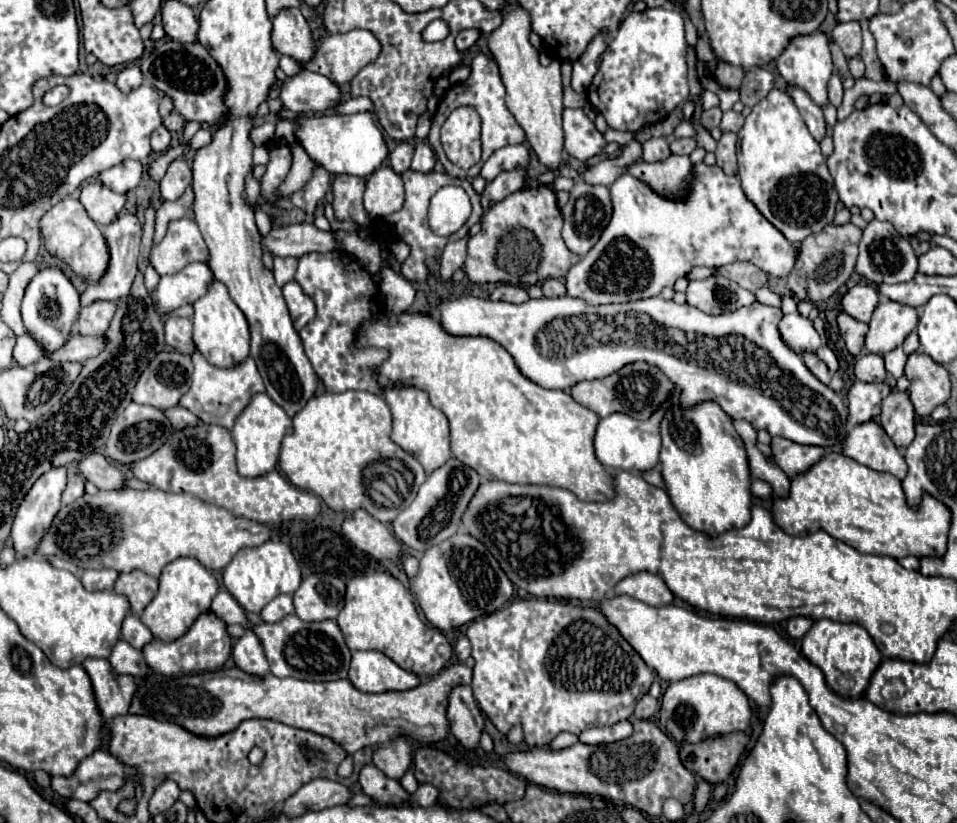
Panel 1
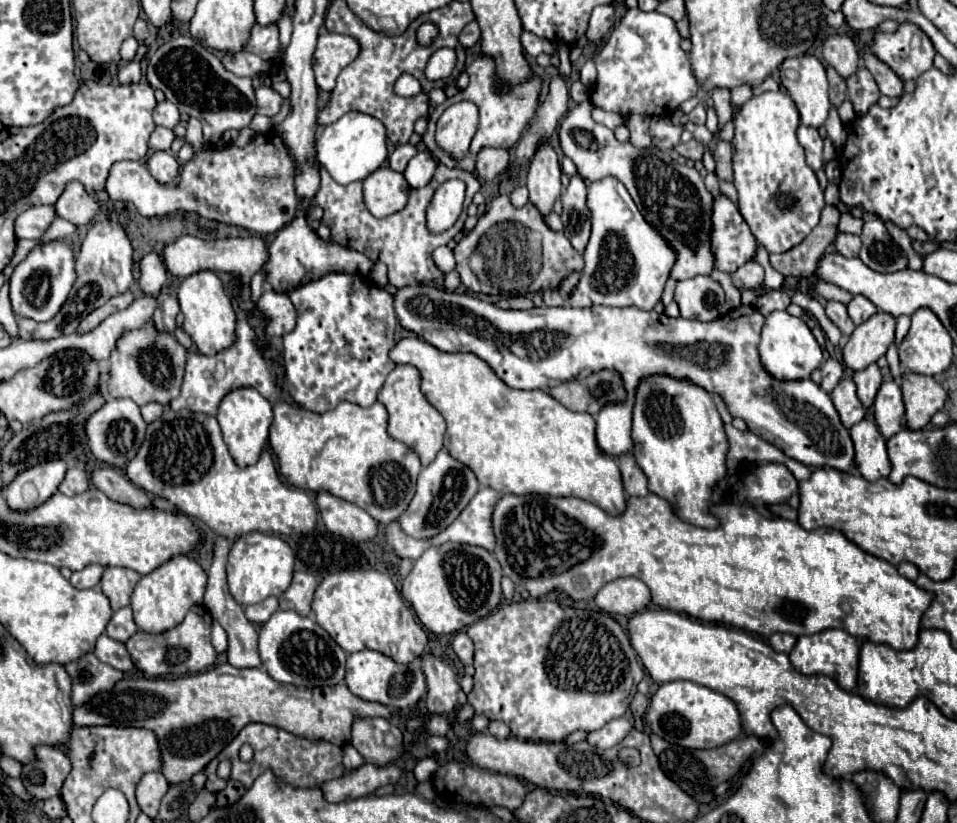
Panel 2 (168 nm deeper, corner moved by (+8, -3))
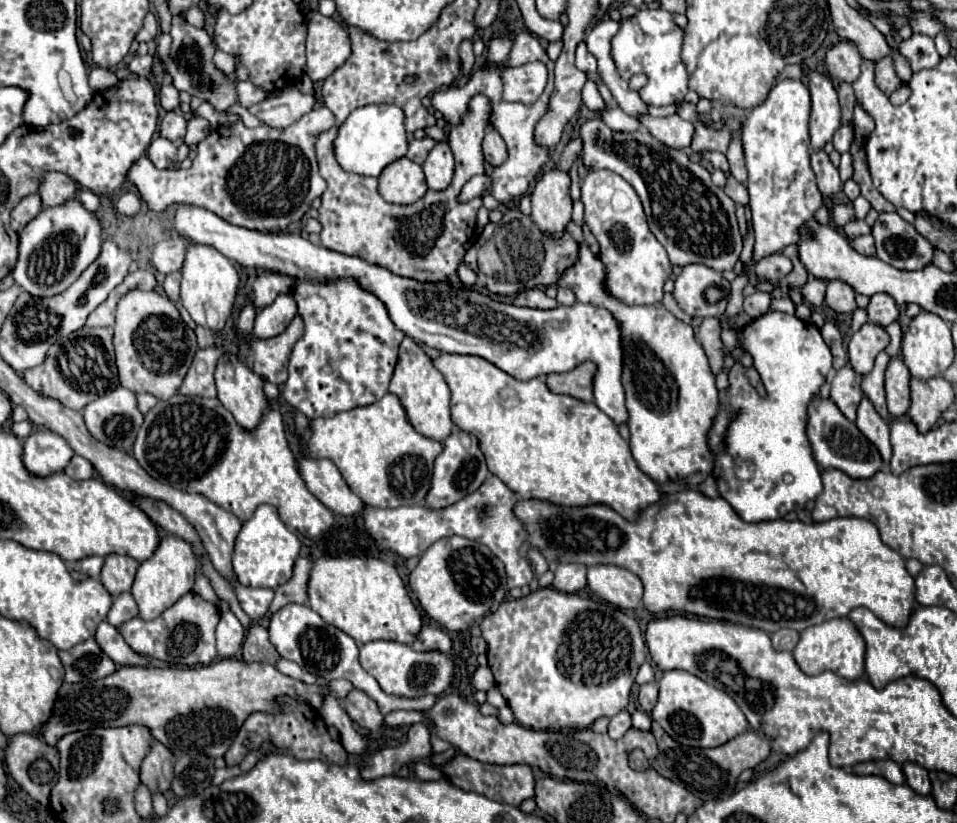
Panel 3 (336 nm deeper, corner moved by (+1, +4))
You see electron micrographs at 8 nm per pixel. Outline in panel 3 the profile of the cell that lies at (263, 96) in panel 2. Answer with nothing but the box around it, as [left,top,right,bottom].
[239,82,269,106]

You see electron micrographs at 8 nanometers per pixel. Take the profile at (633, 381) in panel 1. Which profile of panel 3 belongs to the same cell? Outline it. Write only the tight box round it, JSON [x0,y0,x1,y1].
[547,362,597,402]

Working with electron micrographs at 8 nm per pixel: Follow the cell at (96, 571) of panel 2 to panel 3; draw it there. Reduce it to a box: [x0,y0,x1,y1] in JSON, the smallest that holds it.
[73,556,103,578]

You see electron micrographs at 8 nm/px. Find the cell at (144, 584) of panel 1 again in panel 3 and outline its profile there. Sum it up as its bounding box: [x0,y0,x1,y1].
[101,554,139,598]

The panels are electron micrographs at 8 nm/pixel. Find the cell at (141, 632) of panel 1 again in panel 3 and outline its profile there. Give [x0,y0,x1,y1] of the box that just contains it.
[107,592,139,628]

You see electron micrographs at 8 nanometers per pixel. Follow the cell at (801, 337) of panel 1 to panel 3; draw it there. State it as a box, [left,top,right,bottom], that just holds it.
[715,312,831,522]

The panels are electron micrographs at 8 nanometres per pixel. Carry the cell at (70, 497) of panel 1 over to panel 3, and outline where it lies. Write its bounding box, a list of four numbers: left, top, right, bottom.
[65,454,95,480]

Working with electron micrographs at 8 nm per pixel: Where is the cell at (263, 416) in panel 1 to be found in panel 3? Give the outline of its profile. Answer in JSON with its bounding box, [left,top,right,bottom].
[215,352,267,430]

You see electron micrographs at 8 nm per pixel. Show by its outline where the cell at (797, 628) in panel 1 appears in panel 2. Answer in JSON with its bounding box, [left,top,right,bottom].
[768,633,796,653]

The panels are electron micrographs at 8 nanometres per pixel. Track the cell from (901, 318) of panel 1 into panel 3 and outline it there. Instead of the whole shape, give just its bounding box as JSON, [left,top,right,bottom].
[847,322,889,376]

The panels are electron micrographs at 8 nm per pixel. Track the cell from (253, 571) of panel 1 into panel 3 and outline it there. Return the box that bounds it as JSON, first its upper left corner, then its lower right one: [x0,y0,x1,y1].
[233,504,301,588]

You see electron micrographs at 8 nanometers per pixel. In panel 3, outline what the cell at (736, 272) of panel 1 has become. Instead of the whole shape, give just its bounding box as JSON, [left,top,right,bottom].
[753,252,793,284]

